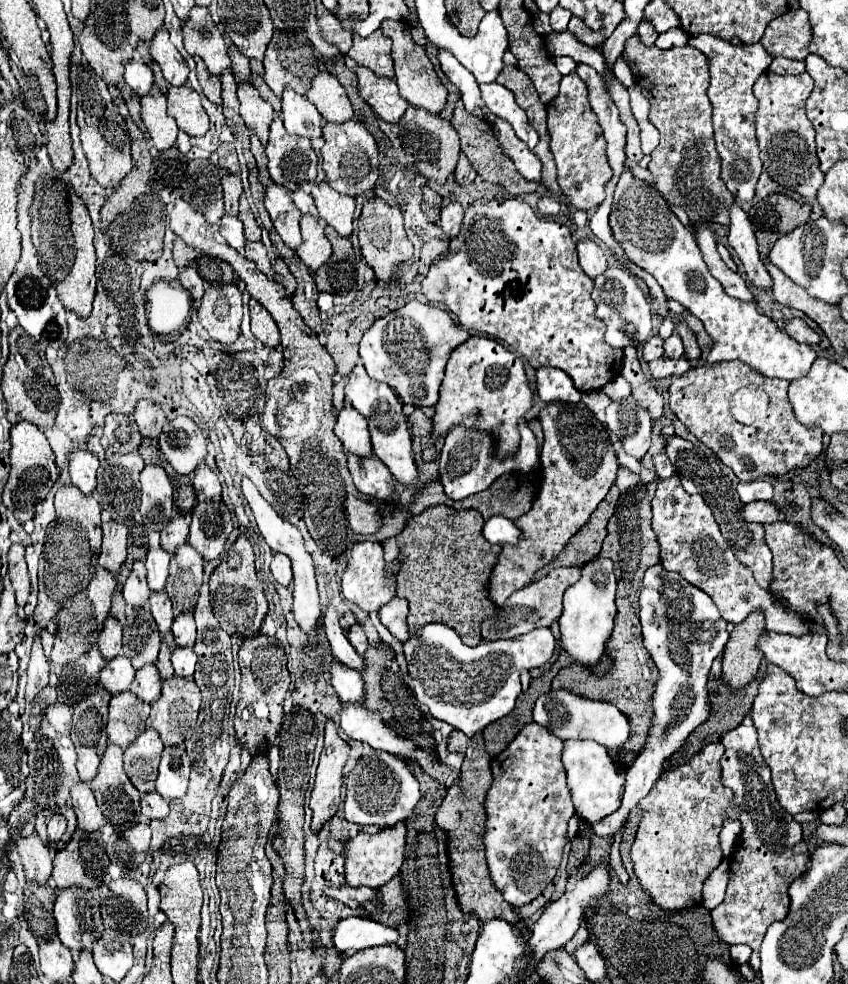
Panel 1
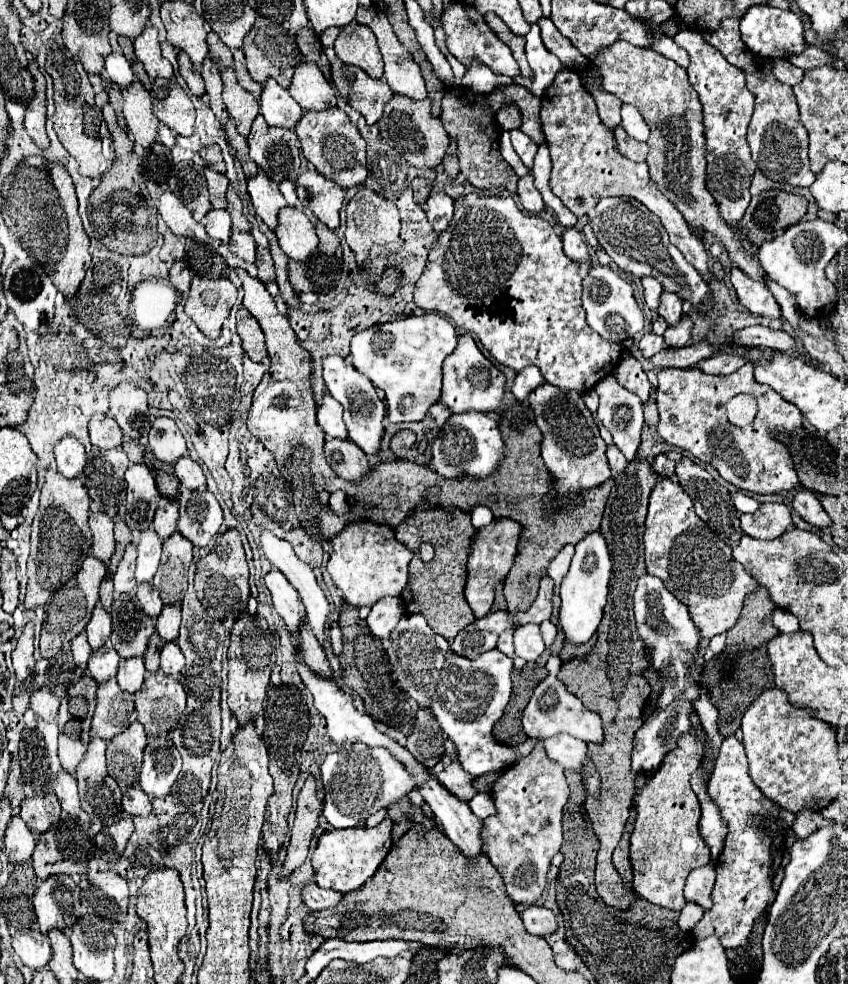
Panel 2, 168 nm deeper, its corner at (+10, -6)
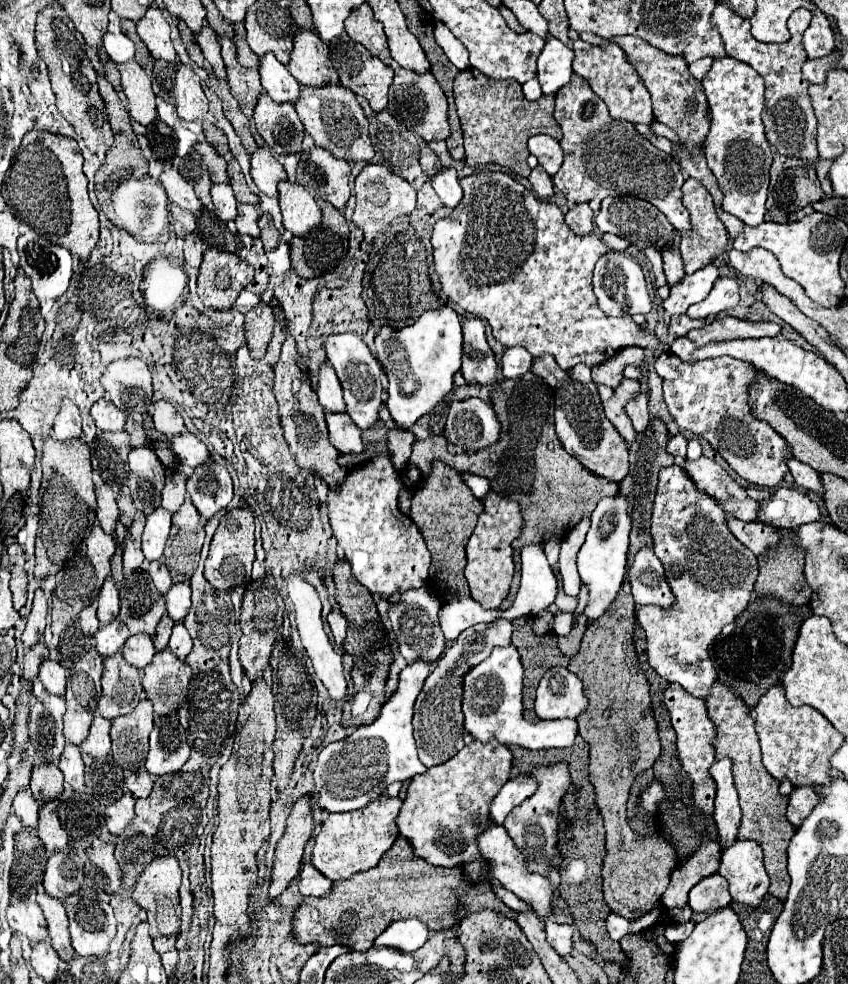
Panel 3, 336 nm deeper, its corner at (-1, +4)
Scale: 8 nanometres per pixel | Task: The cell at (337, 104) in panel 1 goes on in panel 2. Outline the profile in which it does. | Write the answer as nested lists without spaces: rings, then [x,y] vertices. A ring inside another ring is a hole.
[[[302,60],[296,66],[288,92],[304,110],[326,110],[328,106],[336,106],[336,90],[314,62]]]

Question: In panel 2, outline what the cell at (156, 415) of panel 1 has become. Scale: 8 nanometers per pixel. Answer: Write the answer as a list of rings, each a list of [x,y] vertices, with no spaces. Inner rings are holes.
[[[134,382],[118,384],[110,390],[110,416],[124,434],[140,440],[150,430],[146,392]]]

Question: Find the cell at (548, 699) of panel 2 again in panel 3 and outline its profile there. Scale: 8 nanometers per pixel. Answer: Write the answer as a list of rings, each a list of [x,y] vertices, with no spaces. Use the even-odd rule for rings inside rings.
[[[553,666],[539,682],[535,712],[541,720],[573,718],[587,712],[589,700],[583,692],[581,680],[563,666]]]

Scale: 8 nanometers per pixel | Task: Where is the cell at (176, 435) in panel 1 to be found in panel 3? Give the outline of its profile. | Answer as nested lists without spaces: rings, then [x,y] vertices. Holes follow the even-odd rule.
[[[155,402],[153,422],[155,422],[155,430],[165,434],[167,438],[173,438],[173,436],[177,436],[177,434],[181,434],[185,430],[183,416],[169,402]]]

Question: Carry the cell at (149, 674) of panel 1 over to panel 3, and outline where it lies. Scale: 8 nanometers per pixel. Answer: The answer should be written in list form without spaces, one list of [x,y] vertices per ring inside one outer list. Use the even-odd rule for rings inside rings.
[[[137,634],[137,636],[131,636],[127,642],[125,642],[125,648],[123,648],[123,658],[135,666],[137,670],[145,670],[147,664],[153,660],[155,656],[155,648],[153,648],[153,640],[151,636],[147,634]]]

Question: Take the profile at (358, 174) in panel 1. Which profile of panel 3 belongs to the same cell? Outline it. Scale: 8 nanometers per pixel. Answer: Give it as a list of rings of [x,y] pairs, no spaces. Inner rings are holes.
[[[339,84],[325,88],[303,88],[299,100],[295,102],[295,110],[305,126],[305,132],[313,136],[317,146],[329,150],[333,156],[347,162],[369,162],[375,156],[369,136],[369,122],[349,88]]]

